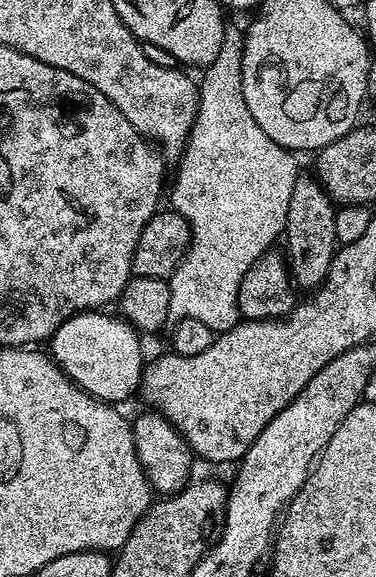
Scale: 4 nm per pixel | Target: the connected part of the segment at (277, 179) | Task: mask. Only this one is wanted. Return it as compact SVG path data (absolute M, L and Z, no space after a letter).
M232 23L225 24L222 35L222 48L218 55L203 70L204 78L199 78L200 102L188 142L178 158L180 170L176 173L176 182L171 182L171 208L181 213L192 232L192 241L188 244L186 255L180 260L180 266L167 278L170 287L169 318L173 322L182 319L198 319L206 323L217 334L233 329L241 320L240 308L236 305L238 287L242 275L263 253L269 252L272 245L284 232L284 224L290 211L290 195L298 176L296 170L297 154L283 149L250 115L246 107L246 95L242 95L242 51L244 50L245 30Z

